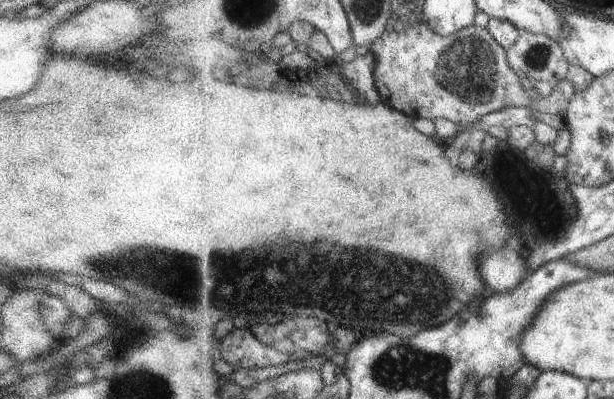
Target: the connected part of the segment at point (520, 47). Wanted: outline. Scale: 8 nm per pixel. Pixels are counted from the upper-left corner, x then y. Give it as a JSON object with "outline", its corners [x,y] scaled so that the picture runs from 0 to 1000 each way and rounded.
{"outline":[[[853,78],[852,85],[826,123],[832,170],[849,193],[852,216],[865,246],[894,241],[915,201],[922,201],[930,158],[925,153],[909,100],[889,85],[871,85]]]}

